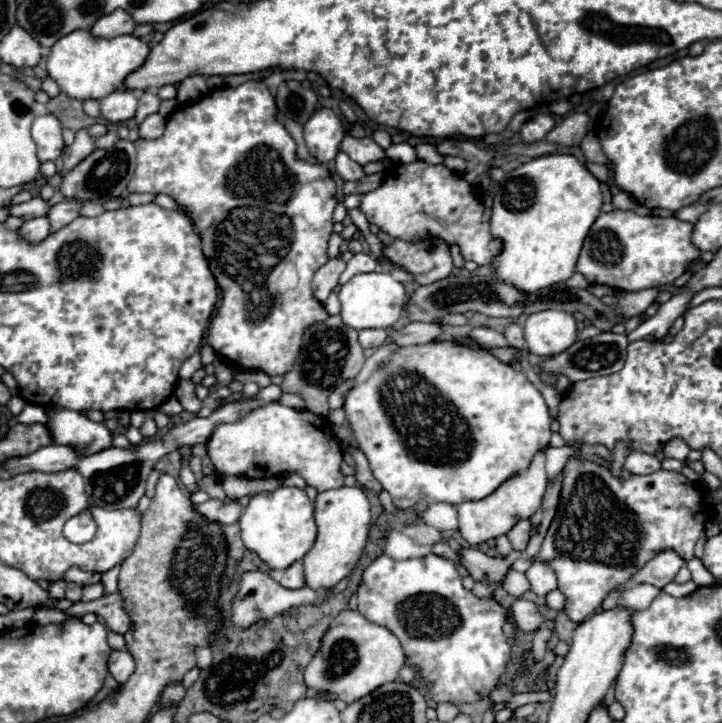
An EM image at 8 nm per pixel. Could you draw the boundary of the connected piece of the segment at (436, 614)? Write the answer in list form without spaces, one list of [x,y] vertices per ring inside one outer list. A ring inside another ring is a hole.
[[[382,554],[364,570],[356,596],[364,618],[396,634],[406,652],[406,664],[420,672],[438,702],[474,702],[490,694],[502,676],[510,658],[510,644],[502,632],[508,612],[496,600],[476,598],[464,590],[450,560],[428,554],[396,562]],[[416,594],[434,594],[434,602],[418,602],[402,612],[402,602]]]

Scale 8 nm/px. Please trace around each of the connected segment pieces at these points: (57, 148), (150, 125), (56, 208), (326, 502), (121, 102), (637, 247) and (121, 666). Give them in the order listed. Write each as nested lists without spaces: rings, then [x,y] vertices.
[[[52,114],[38,116],[32,124],[32,138],[38,146],[38,158],[42,162],[58,160],[62,156],[62,150],[64,150],[62,126],[56,116]]]
[[[150,114],[150,116],[138,126],[140,138],[146,138],[146,140],[160,138],[160,136],[164,134],[164,126],[166,126],[166,118],[162,118],[160,114]]]
[[[60,202],[60,204],[54,204],[48,212],[48,220],[50,220],[50,232],[58,232],[60,228],[64,228],[66,224],[70,224],[76,216],[78,216],[78,210],[80,210],[82,202]]]
[[[344,486],[318,494],[314,508],[316,508],[314,516],[318,524],[318,538],[312,550],[304,556],[304,576],[308,588],[330,590],[354,570],[364,552],[364,544],[370,532],[370,502],[360,486],[354,488]]]
[[[116,90],[116,92],[112,92],[112,94],[108,94],[106,98],[100,100],[100,108],[102,108],[102,116],[110,124],[128,122],[136,114],[138,94],[128,92],[128,90]]]
[[[624,210],[602,212],[584,240],[576,272],[580,272],[590,284],[608,284],[628,292],[674,284],[674,280],[680,278],[700,256],[700,250],[692,242],[692,230],[692,224],[674,216],[638,216]]]
[[[114,650],[108,660],[108,670],[120,684],[124,684],[136,670],[136,662],[128,650]]]

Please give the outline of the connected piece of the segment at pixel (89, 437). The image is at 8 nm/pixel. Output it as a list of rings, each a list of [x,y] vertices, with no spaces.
[[[54,408],[48,412],[48,418],[54,442],[72,446],[80,456],[112,448],[112,432],[104,424],[88,420],[82,412]]]

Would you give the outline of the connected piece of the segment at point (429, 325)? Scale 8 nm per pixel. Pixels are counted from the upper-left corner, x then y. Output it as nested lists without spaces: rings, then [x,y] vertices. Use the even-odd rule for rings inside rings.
[[[410,322],[402,330],[390,332],[388,340],[394,340],[398,346],[416,346],[428,344],[442,334],[442,324],[436,322]]]

